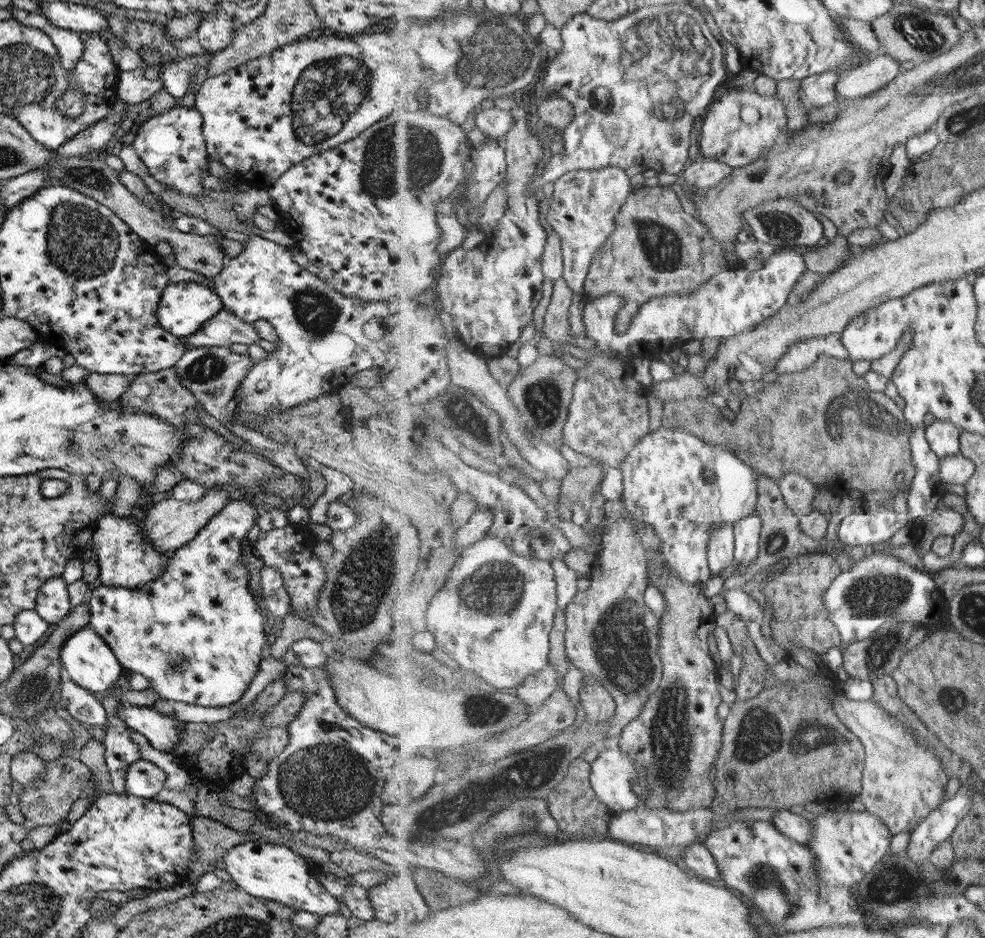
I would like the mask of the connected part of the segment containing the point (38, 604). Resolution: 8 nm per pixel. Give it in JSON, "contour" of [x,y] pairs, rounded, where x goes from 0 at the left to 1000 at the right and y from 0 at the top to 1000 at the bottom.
{"contour":[[[62,614],[49,616],[42,623],[34,650],[50,665],[56,665],[71,654],[68,626]]]}

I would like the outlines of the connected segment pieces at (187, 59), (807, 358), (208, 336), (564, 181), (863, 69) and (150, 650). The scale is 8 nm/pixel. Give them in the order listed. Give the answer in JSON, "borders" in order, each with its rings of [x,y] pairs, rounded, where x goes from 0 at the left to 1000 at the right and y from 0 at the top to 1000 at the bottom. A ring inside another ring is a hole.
{"borders":[[[[209,54],[203,65],[197,60],[184,59],[173,67],[165,67],[165,76],[162,78],[165,86],[164,94],[179,106],[185,103],[192,93],[193,80],[198,79],[198,72],[200,72],[202,67],[209,74],[213,61],[214,57]]],[[[842,356],[842,358],[831,358],[823,360],[819,365],[809,365],[807,369],[801,371],[797,382],[793,382],[788,397],[793,399],[812,398],[822,393],[823,389],[834,381],[843,378],[848,383],[861,384],[862,375],[854,365],[854,356]]],[[[224,329],[218,337],[208,341],[208,345],[196,358],[184,359],[184,366],[192,372],[201,370],[231,370],[242,366],[259,367],[265,362],[255,344],[249,344],[237,337],[231,329]]],[[[610,178],[606,181],[580,182],[563,194],[560,213],[554,236],[563,244],[572,259],[573,297],[583,309],[583,313],[594,317],[593,303],[599,289],[600,280],[606,268],[616,258],[616,255],[625,245],[625,230],[631,225],[638,209],[643,204],[641,189],[632,178]]],[[[893,57],[854,82],[852,107],[871,106],[901,92],[915,80],[915,67],[904,58]]],[[[264,529],[259,530],[256,534],[231,532],[228,539],[218,550],[214,551],[211,558],[192,578],[174,588],[171,600],[162,610],[161,616],[137,627],[97,622],[95,629],[92,630],[89,642],[91,656],[88,666],[94,671],[98,678],[103,679],[103,682],[111,690],[111,693],[117,698],[125,713],[144,719],[152,725],[153,736],[156,736],[162,745],[189,748],[190,751],[207,754],[223,754],[241,748],[249,740],[249,737],[255,732],[255,724],[259,721],[263,707],[267,703],[271,677],[267,672],[267,657],[263,654],[264,649],[260,644],[260,640],[253,630],[253,612],[248,602],[245,578],[248,576],[251,566],[259,559],[264,544],[275,537],[277,537],[277,533],[271,533]]]]}

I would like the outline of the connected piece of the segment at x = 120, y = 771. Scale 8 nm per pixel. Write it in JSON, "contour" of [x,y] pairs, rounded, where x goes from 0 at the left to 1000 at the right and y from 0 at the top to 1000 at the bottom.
{"contour":[[[107,741],[101,747],[108,761],[108,771],[101,776],[99,786],[106,795],[106,813],[111,822],[115,846],[129,846],[126,841],[127,820],[143,804],[131,787],[132,777],[120,764],[123,747],[117,741]]]}

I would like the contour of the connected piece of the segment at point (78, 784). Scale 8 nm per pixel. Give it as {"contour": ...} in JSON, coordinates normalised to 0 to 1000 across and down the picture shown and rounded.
{"contour":[[[66,805],[48,811],[45,818],[47,820],[39,833],[22,837],[23,844],[19,846],[19,855],[16,858],[23,872],[29,874],[36,882],[56,881],[65,875],[74,855],[84,850],[89,829],[93,829],[91,821],[82,811]]]}

